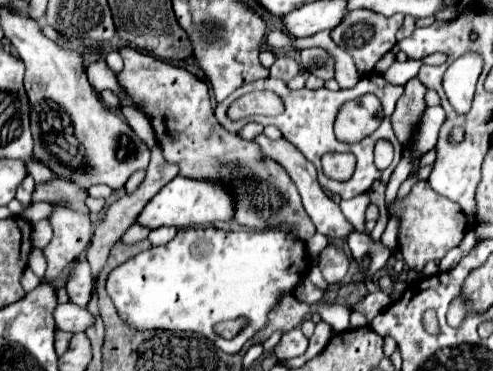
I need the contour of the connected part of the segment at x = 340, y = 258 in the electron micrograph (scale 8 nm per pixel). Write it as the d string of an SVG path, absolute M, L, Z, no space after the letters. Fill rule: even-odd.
M328 245L322 255L320 255L320 271L322 271L322 277L328 285L334 285L334 283L340 283L348 271L348 257L336 247L336 245Z

